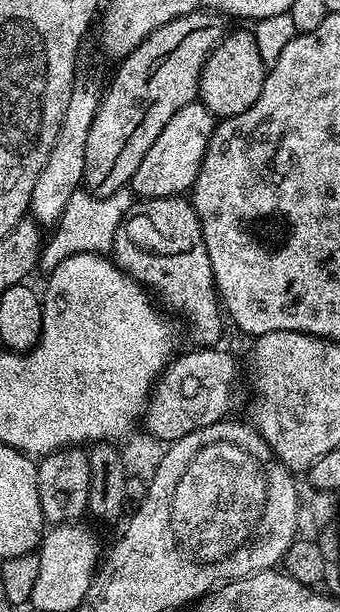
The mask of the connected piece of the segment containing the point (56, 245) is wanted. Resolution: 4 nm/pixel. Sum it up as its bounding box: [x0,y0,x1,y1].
[40,188,133,272]

